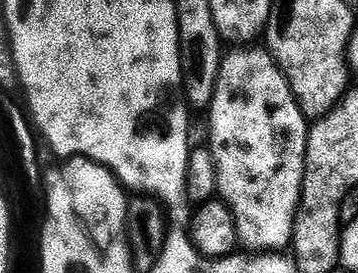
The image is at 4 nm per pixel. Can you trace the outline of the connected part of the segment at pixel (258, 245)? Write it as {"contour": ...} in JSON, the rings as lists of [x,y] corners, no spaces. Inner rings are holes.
{"contour":[[[244,48],[240,54],[227,53],[222,59],[222,67],[218,73],[216,80],[216,92],[214,99],[208,111],[210,117],[210,141],[208,147],[210,154],[214,159],[215,180],[217,182],[216,194],[222,202],[229,206],[231,213],[234,216],[235,232],[237,241],[240,243],[241,249],[254,250],[246,251],[253,252],[258,256],[266,256],[271,252],[282,252],[282,250],[291,245],[294,241],[294,217],[298,215],[298,201],[302,195],[302,181],[304,180],[304,164],[306,163],[306,136],[308,133],[308,119],[303,114],[298,102],[294,98],[294,93],[291,92],[289,84],[286,83],[286,76],[282,73],[277,62],[274,60],[273,54],[269,49],[250,50],[254,48]]]}

